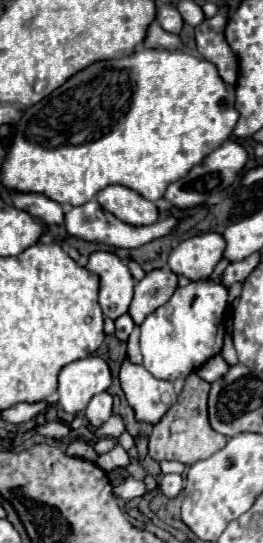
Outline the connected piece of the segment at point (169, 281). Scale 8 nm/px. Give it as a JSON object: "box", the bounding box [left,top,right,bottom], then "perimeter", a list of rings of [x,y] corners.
{"box":[130,269,178,325],"perimeter":[[[154,269],[150,271],[138,285],[134,287],[134,299],[130,303],[130,317],[134,323],[142,325],[142,321],[154,313],[160,305],[164,305],[178,287],[178,275],[170,269]]]}

